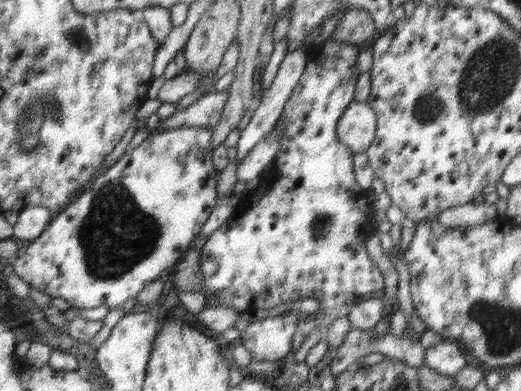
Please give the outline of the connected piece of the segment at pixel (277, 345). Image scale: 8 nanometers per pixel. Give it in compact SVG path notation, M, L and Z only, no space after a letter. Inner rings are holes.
M287 312L274 317L254 320L241 332L239 343L250 351L254 361L278 361L286 357L293 347L292 338L296 332L298 320L296 312Z

